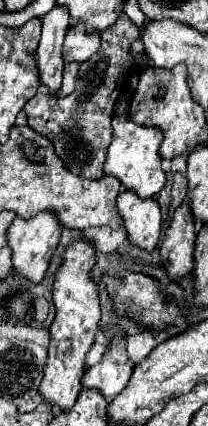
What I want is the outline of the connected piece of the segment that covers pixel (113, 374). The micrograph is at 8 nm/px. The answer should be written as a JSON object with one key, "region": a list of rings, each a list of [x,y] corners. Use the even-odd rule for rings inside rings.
{"region":[[[116,337],[110,343],[110,349],[106,351],[104,359],[98,365],[88,367],[82,385],[86,389],[98,389],[106,399],[110,399],[116,397],[128,385],[132,369],[134,363],[126,353],[126,341],[122,337]]]}

